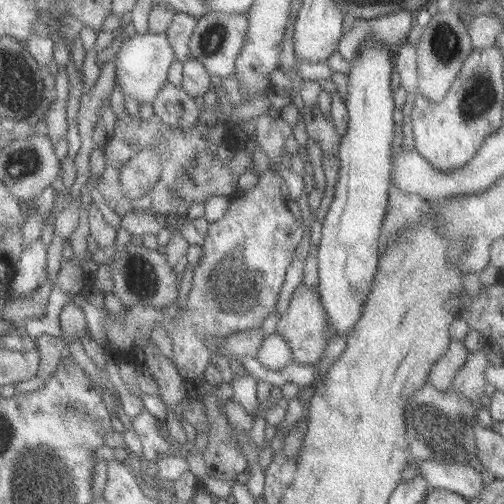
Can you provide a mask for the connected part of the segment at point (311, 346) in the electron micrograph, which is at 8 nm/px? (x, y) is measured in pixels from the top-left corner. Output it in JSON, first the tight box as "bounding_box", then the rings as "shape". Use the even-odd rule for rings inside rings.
{"bounding_box":[275,284,328,365],"shape":[[[302,284],[296,286],[287,305],[287,309],[278,316],[275,331],[289,347],[290,360],[295,364],[315,365],[321,363],[324,348],[328,341],[326,318],[316,289],[307,288]]]}

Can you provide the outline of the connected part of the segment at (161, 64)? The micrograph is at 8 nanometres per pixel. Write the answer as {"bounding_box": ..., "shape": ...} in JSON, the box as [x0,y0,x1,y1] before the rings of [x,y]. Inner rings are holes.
{"bounding_box":[114,33,173,104],"shape":[[[135,33],[128,37],[119,46],[119,52],[115,55],[114,82],[121,88],[121,92],[129,98],[133,98],[137,104],[152,104],[157,91],[166,83],[165,76],[173,58],[173,52],[166,34]]]}

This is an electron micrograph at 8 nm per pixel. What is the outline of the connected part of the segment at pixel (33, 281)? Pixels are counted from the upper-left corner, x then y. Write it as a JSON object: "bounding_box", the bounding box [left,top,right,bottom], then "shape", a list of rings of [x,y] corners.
{"bounding_box":[11,238,45,296],"shape":[[[40,238],[29,243],[27,248],[21,246],[17,262],[11,266],[12,291],[16,296],[30,294],[45,282],[45,262],[45,249]]]}

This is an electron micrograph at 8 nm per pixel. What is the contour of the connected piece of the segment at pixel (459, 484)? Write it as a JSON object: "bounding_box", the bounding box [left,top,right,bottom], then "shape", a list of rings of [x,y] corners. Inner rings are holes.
{"bounding_box":[417,460,489,499],"shape":[[[433,460],[417,461],[417,477],[423,477],[429,489],[454,492],[464,499],[480,494],[489,481],[468,464],[443,464]]]}

